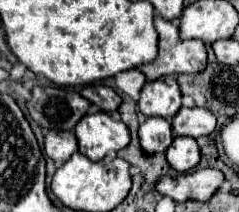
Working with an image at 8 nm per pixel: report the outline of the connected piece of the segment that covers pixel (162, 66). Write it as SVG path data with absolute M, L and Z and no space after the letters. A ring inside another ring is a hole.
M156 16L154 26L160 34L158 42L158 56L156 60L140 66L148 80L158 80L170 74L196 74L192 62L198 62L202 68L206 66L206 48L202 40L182 40L178 36L178 28Z

